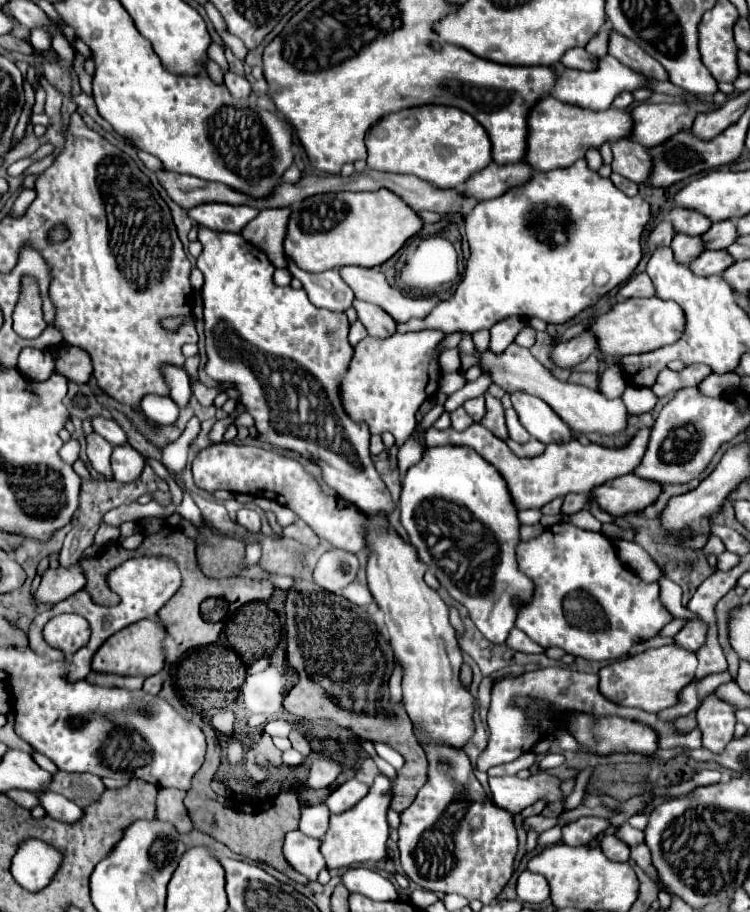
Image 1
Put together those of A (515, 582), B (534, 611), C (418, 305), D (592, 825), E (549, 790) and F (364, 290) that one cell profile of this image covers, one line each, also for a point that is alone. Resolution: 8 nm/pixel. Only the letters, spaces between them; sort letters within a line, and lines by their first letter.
A
B
C F
D
E

